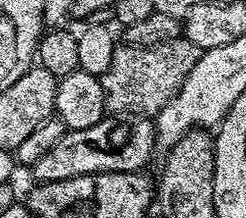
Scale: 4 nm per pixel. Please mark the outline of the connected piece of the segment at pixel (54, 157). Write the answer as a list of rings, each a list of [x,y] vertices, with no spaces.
[[[138,117],[133,120],[134,128],[126,135],[119,147],[106,147],[106,131],[102,123],[92,125],[92,129],[67,130],[64,137],[45,157],[40,157],[32,168],[33,178],[40,183],[48,181],[68,181],[68,177],[112,173],[113,171],[141,171],[147,165],[150,154],[156,151],[156,127],[149,118]]]

